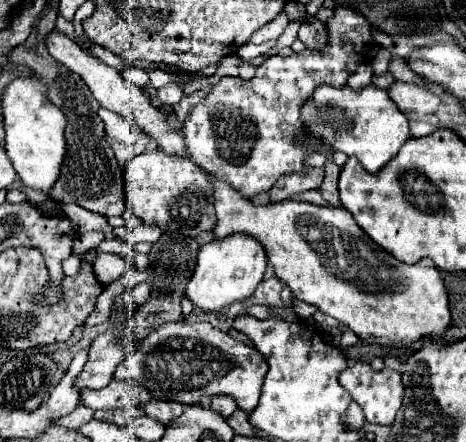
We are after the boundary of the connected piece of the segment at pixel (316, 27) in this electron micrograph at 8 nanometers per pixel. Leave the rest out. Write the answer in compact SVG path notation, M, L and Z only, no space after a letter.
M310 16L310 22L300 26L298 38L300 38L308 48L322 50L322 48L326 46L326 26L324 26L322 22L318 22L314 16Z

